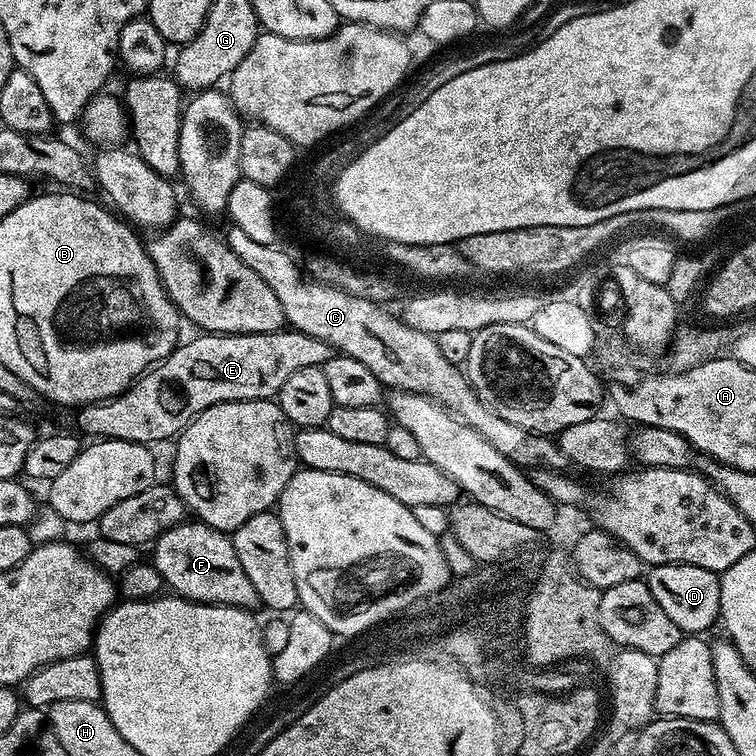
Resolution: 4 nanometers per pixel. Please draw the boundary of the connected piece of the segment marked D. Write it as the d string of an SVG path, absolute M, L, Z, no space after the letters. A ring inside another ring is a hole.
M654 564L647 569L646 583L654 602L662 606L670 622L684 634L704 634L720 618L720 577L702 566Z

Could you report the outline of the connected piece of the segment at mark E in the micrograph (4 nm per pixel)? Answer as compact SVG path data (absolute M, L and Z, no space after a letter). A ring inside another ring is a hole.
M295 330L196 335L200 336L177 343L165 360L149 368L122 394L77 407L79 431L85 437L92 436L88 438L156 446L159 440L171 441L179 436L202 410L215 404L279 397L290 374L321 367L334 355L334 349L326 342Z

